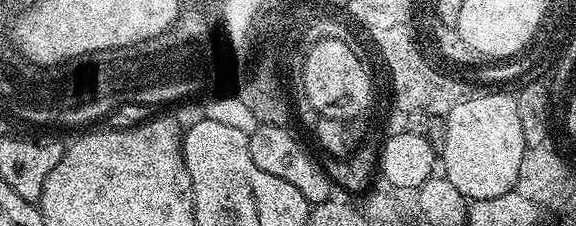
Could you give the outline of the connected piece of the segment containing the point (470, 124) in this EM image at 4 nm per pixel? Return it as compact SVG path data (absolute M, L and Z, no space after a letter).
M493 92L486 98L470 100L464 104L455 104L448 115L447 144L439 158L440 165L445 165L443 176L459 188L466 200L491 200L491 196L503 196L516 187L519 176L519 164L527 149L523 140L523 127L519 124L519 108L512 93Z

